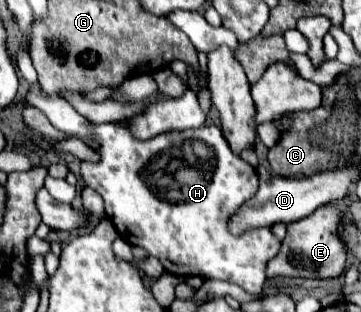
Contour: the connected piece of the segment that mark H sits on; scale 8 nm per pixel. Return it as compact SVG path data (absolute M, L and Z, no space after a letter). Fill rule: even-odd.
M39 84L31 86L27 100L31 106L47 114L49 122L53 126L59 126L61 132L75 134L85 142L97 144L93 150L99 154L99 162L81 162L81 178L87 180L87 186L101 194L101 198L105 200L105 214L115 224L117 232L125 242L145 248L151 256L161 260L167 272L181 276L197 274L201 278L219 278L255 294L263 290L263 282L267 278L267 262L279 252L281 242L271 234L269 228L257 228L253 232L245 232L243 236L229 234L229 216L257 192L259 182L255 168L245 160L233 156L227 140L215 124L201 126L197 130L163 132L153 140L141 142L135 140L129 132L125 132L123 124L89 122L89 118L81 116L67 100L61 100L59 96L47 96ZM203 146L211 150L211 160L187 160L187 154L199 152Z

